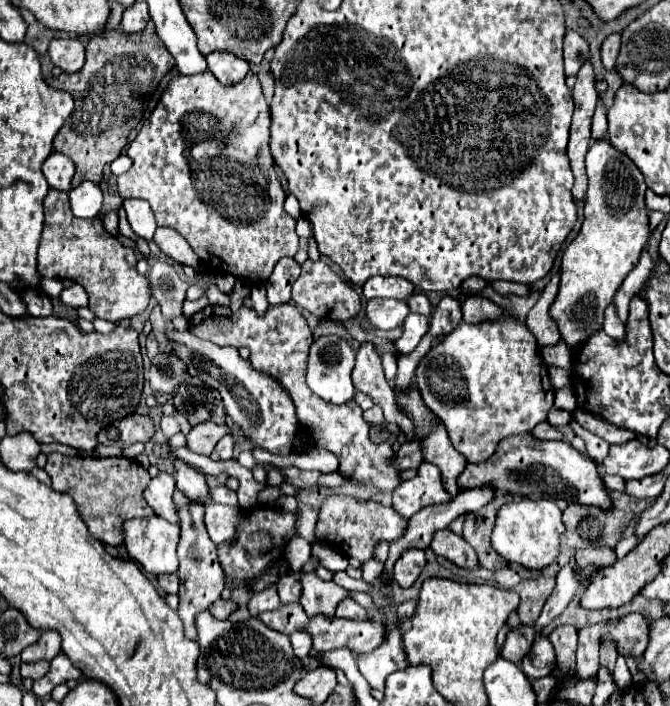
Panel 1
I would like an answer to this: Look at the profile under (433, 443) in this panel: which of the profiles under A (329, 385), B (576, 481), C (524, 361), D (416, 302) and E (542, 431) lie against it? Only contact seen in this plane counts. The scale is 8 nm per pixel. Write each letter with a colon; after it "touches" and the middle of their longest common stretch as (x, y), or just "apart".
A: apart
B: touches (459, 475)
C: touches (452, 443)
D: apart
E: apart

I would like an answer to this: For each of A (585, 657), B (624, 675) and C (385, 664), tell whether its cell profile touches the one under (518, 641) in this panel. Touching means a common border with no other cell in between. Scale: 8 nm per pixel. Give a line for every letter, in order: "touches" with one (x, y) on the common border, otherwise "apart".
A: apart
B: apart
C: apart

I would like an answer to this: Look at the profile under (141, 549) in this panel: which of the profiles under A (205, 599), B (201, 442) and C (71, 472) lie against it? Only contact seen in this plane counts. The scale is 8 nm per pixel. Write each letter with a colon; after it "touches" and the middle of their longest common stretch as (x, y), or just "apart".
A: touches (176, 548)
B: apart
C: touches (129, 519)

